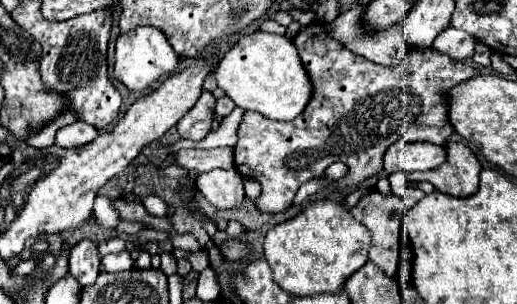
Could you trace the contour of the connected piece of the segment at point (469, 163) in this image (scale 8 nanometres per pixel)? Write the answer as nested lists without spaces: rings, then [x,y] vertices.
[[[461,142],[445,144],[447,160],[429,172],[409,174],[409,180],[425,180],[431,182],[439,192],[451,196],[471,196],[479,188],[479,172],[481,164],[475,154]]]

